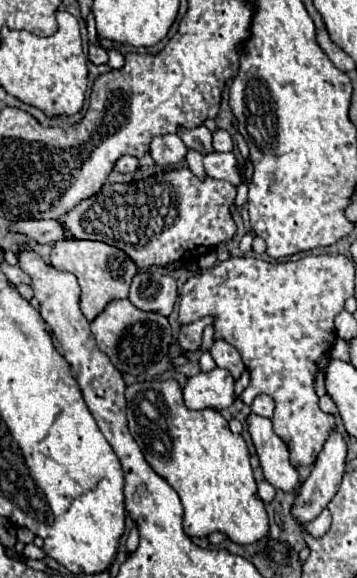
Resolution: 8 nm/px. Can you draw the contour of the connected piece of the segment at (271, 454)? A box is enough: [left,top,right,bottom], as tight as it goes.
[247,414,299,492]

